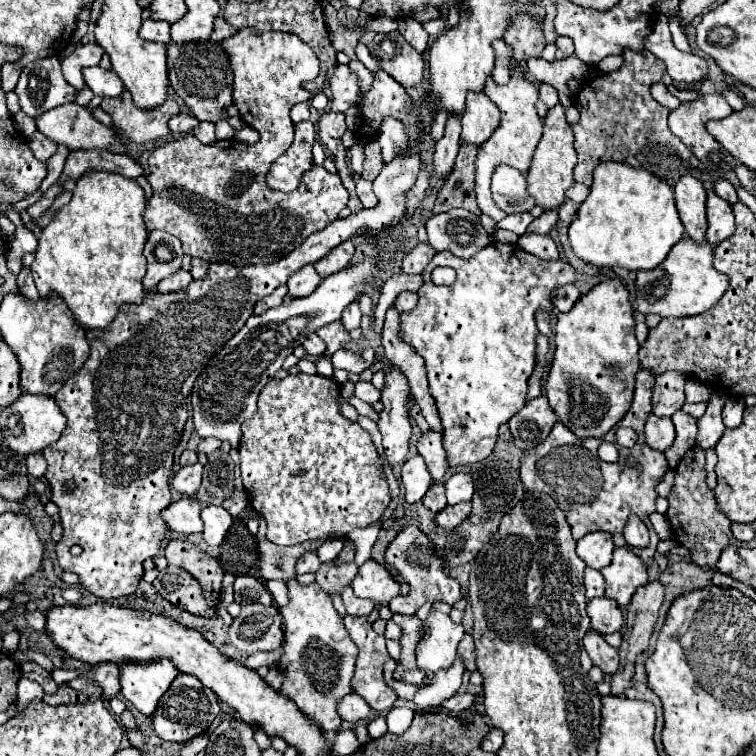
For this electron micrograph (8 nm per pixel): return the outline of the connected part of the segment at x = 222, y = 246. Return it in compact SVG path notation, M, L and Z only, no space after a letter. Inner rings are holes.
M242 29L236 35L224 39L222 47L230 55L232 69L234 69L234 105L240 111L248 111L248 125L252 129L258 129L260 141L254 145L246 145L240 143L238 139L228 139L228 141L214 141L212 145L202 145L194 135L188 133L174 141L166 141L158 145L148 159L148 167L150 167L148 183L152 185L154 195L144 209L144 223L148 231L160 229L178 237L182 241L182 249L186 255L202 257L208 263L230 261L238 267L254 265L254 263L274 263L280 257L288 255L294 249L294 245L304 243L304 239L310 233L322 231L326 225L336 221L338 213L349 201L349 193L342 185L339 175L328 173L320 165L312 165L304 173L304 179L300 179L300 187L296 191L290 193L272 191L266 185L268 167L292 145L294 123L290 119L290 109L296 103L308 101L310 93L302 87L302 83L316 79L318 59L302 39L290 33L252 35L248 29ZM236 237L248 241L236 245L234 241Z

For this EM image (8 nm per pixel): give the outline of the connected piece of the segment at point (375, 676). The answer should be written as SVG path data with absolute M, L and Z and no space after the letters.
M346 615L344 617L344 627L350 633L352 643L356 643L358 647L358 657L356 657L356 671L352 677L352 691L356 695L360 695L372 709L376 711L390 711L394 701L396 701L396 693L384 683L384 675L382 675L382 665L390 659L388 651L386 651L386 639L384 635L378 635L372 625L368 623L366 617L354 617L354 615Z

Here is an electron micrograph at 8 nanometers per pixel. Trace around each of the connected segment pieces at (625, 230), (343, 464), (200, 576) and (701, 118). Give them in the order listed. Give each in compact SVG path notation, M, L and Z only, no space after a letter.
M604 161L594 169L594 181L590 187L590 195L578 209L576 221L570 225L570 243L572 251L586 263L596 267L624 267L630 271L654 269L658 267L672 245L676 245L684 237L684 225L678 219L678 211L674 207L674 193L668 183L660 181L646 169L634 169L626 163Z
M288 375L286 379L272 379L264 391L258 397L258 411L252 419L244 421L242 427L242 441L240 441L240 469L242 469L242 481L244 481L244 489L248 493L250 505L258 511L258 515L262 515L268 523L266 529L266 537L268 541L276 543L276 545L296 545L308 539L330 539L330 537L346 537L352 529L360 529L360 527L368 527L368 523L378 521L384 513L384 509L390 503L390 491L388 491L388 483L386 483L386 475L382 471L382 459L378 457L378 451L370 439L370 435L358 425L348 421L346 417L340 415L338 411L338 393L340 393L340 385L334 379L326 379L320 375Z
M172 539L166 545L164 555L166 555L168 563L192 573L192 577L202 585L204 597L210 607L214 607L218 603L224 571L212 553L204 551L202 547L190 543L186 539Z
M698 95L694 101L684 101L680 103L678 109L674 109L670 113L670 119L668 119L668 125L670 125L670 131L680 137L684 141L684 145L704 163L708 165L710 169L716 169L716 171L734 171L738 161L706 131L706 121L710 119L720 119L720 117L726 117L728 113L732 113L730 105L726 103L726 99L722 95Z

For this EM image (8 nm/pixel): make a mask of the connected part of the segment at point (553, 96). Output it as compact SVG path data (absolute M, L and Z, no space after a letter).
M540 85L538 87L538 97L548 105L548 107L554 107L558 103L558 93L556 89L552 89L550 85Z

